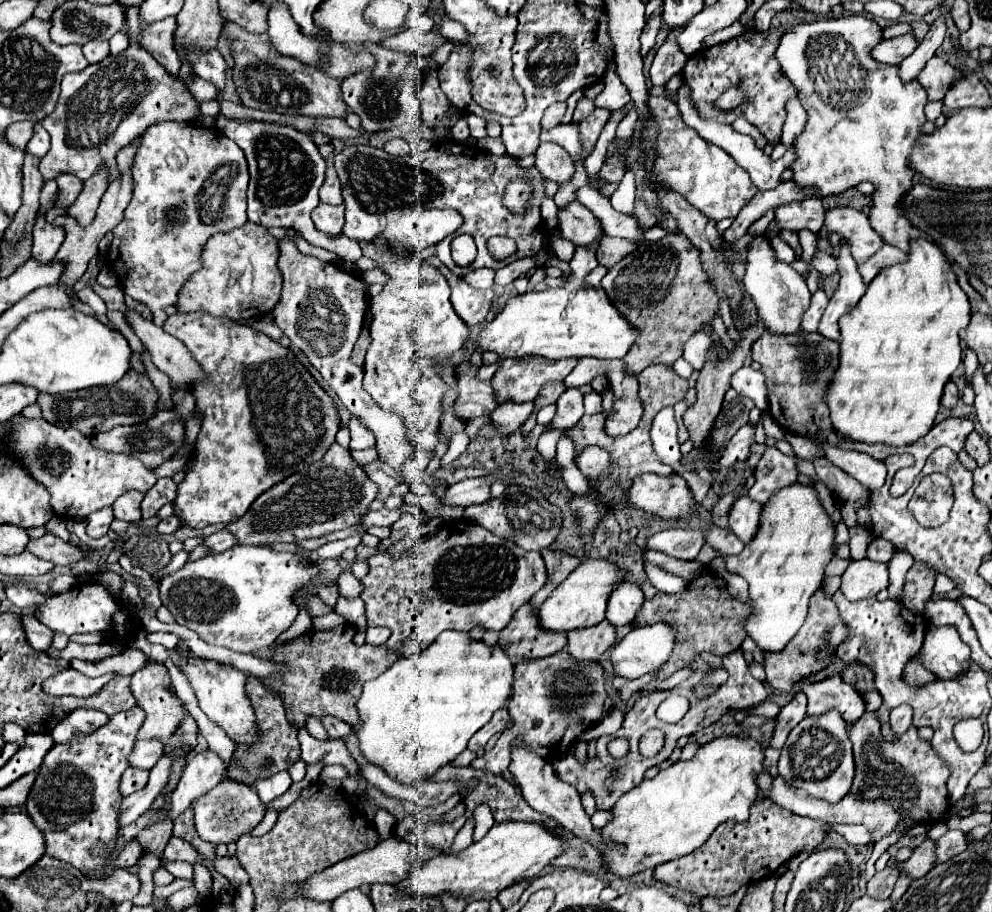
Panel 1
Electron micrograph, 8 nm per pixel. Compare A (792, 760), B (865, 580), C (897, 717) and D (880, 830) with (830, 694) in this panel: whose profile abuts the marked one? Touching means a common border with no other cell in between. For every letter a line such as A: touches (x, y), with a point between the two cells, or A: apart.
A: touches (828, 710)
B: apart
C: apart
D: touches (857, 719)

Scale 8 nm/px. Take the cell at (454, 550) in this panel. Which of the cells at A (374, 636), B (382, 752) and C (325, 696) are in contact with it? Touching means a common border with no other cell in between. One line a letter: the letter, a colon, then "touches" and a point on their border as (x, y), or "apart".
A: touches (384, 627)
B: touches (434, 640)
C: touches (392, 650)

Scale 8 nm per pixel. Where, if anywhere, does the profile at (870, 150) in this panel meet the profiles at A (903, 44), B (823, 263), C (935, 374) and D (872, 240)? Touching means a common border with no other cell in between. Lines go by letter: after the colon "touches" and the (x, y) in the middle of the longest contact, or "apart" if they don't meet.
A: touches (879, 61)
B: apart
C: touches (912, 238)
D: touches (875, 229)

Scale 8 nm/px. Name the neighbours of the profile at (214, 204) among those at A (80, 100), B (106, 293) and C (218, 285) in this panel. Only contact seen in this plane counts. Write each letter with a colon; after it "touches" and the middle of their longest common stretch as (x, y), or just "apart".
A: touches (167, 120)
B: touches (122, 290)
C: touches (202, 257)

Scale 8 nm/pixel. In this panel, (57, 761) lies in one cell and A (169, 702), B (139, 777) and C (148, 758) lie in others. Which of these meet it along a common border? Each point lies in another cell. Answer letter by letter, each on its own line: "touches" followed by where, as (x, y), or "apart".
A: touches (143, 721)
B: touches (120, 780)
C: touches (131, 753)

